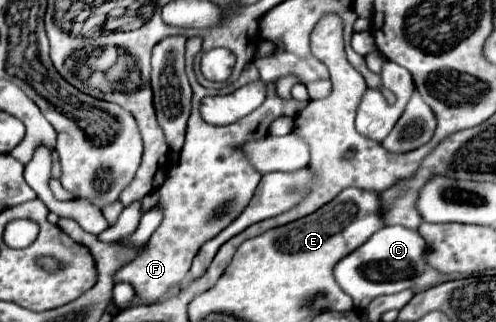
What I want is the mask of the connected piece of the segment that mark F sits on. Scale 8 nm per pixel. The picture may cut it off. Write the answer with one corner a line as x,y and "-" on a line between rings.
190,38
186,44
186,72
194,90
192,98
192,114
188,120
186,130
186,142
178,158
178,166
168,170
166,182
160,186
158,204
156,208
162,210
162,224
152,234
152,238
146,242
142,252
124,264
114,274
114,284
128,282
132,284
136,296
142,304
154,304
158,302
170,288
178,286
192,264
192,258
200,250
200,246
208,240
212,240
218,232
222,232
234,218
240,216
240,212
250,202
262,174
248,162
244,144
250,140
260,140
268,134
270,124
280,116
298,116
308,102
300,100
284,100
276,94
276,84
268,84
268,96
260,108
256,108
252,114
244,116
244,122
234,122
228,126
214,126
202,120
200,116
200,102
208,94
218,94
218,90
202,88
194,74
194,56
202,52
202,38

